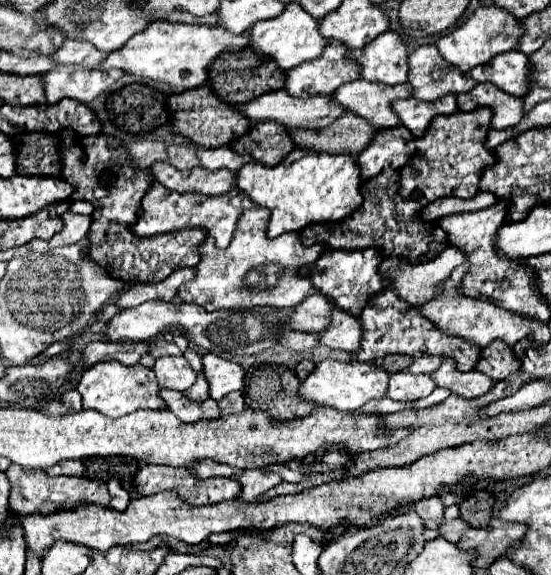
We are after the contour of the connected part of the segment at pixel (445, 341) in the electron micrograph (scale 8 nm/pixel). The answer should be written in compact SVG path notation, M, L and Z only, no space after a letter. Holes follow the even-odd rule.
M391 287L383 289L379 295L375 295L375 299L371 299L371 303L367 303L367 307L361 313L361 325L363 325L363 339L361 339L361 347L353 353L353 361L375 361L377 357L385 357L391 353L403 353L403 355L411 355L411 357L421 357L421 355L429 353L429 355L453 357L457 361L459 371L471 371L479 363L481 349L475 343L461 339L457 335L447 335L447 333L439 331L429 319L425 319L425 315L421 315L419 307L403 301ZM377 311L379 313L385 311L391 317L385 333L379 331L379 327L377 327Z

